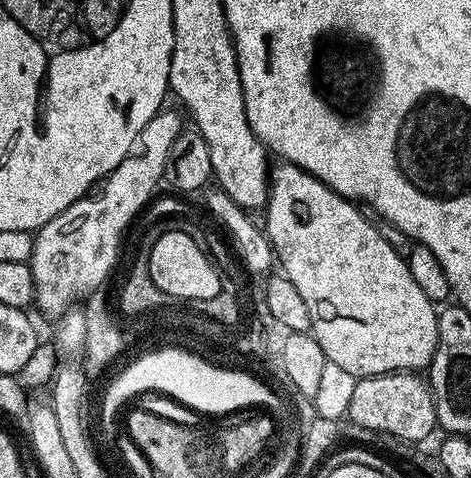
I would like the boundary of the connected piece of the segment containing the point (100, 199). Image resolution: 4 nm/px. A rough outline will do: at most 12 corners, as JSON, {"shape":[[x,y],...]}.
{"shape":[[158,110],[96,192],[33,234],[54,320],[112,272],[162,185],[182,115]]}

